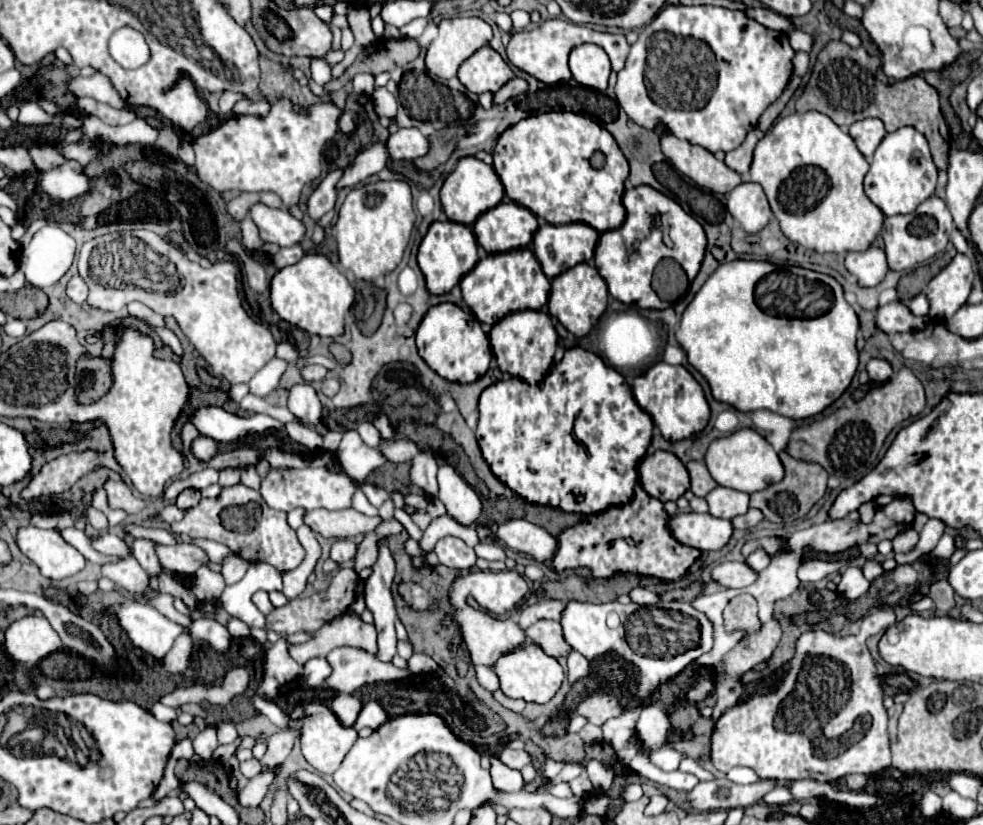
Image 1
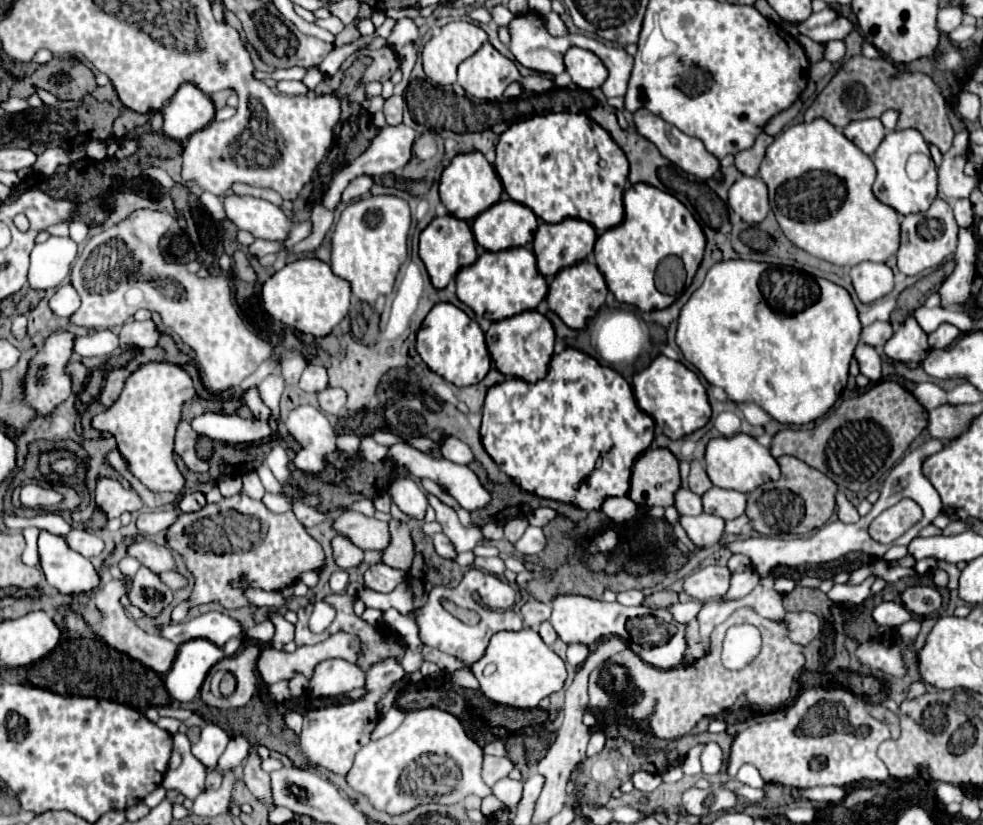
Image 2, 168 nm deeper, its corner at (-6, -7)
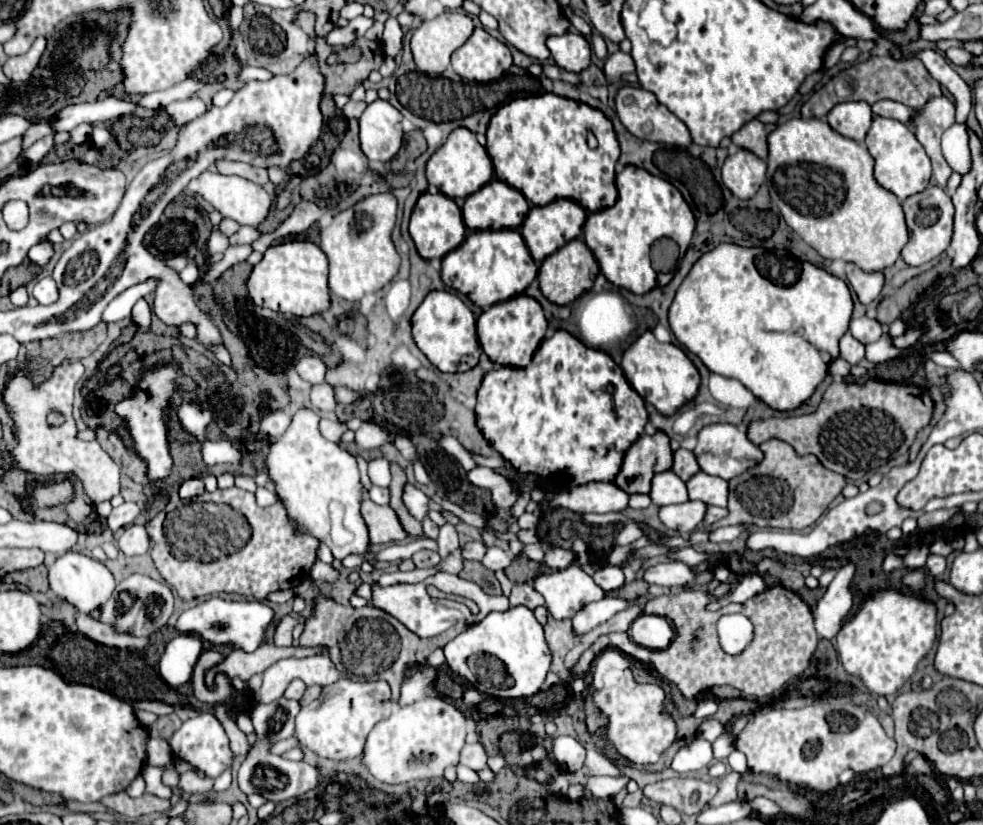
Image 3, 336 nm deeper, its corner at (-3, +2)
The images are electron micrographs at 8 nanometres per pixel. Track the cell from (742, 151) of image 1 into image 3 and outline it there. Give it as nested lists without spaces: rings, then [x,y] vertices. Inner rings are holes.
[[[752,119],[732,135],[732,141],[738,147],[744,147],[744,149],[756,153],[760,159],[766,159],[768,157],[766,135],[770,135],[770,131],[774,131],[774,129],[776,129],[776,125],[766,125],[766,123],[760,123],[758,119]]]

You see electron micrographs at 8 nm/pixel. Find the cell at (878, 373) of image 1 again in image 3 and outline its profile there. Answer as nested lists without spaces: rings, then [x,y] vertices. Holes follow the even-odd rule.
[[[844,333],[844,337],[840,339],[840,357],[846,359],[850,365],[856,365],[860,359],[864,359],[864,345],[850,333]]]

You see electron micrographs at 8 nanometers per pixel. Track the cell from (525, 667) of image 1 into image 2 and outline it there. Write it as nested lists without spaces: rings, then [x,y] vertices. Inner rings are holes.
[[[531,628],[495,634],[487,646],[485,656],[475,662],[471,670],[487,698],[515,708],[535,708],[543,698],[559,692],[567,678],[563,660]]]

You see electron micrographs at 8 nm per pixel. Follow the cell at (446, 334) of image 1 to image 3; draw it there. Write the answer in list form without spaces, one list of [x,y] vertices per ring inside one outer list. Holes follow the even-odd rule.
[[[430,291],[412,315],[412,337],[428,361],[444,373],[464,371],[474,367],[480,359],[480,345],[476,339],[476,319],[462,299],[448,291]]]

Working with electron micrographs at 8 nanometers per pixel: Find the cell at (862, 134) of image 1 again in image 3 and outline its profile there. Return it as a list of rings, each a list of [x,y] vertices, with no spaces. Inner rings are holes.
[[[848,101],[834,105],[832,111],[826,115],[826,121],[836,133],[854,141],[864,141],[872,123],[872,111],[870,105],[864,101]]]

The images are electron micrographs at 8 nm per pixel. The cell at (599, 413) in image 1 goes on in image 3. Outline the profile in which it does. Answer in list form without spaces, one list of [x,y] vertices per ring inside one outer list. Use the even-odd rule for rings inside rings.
[[[558,329],[550,339],[544,339],[540,343],[540,347],[536,349],[532,363],[528,367],[498,367],[492,369],[484,375],[484,381],[478,389],[478,403],[476,403],[476,419],[478,419],[478,427],[482,431],[482,435],[486,437],[486,441],[506,459],[512,463],[514,469],[518,469],[520,473],[534,473],[534,475],[558,475],[564,483],[568,485],[584,485],[590,481],[612,481],[616,477],[616,473],[620,471],[622,465],[622,457],[626,453],[626,449],[644,433],[644,425],[648,421],[648,413],[644,407],[642,397],[628,385],[622,369],[612,361],[612,357],[600,349],[590,349],[586,347],[580,339],[576,339],[574,335],[570,335],[564,329]]]

